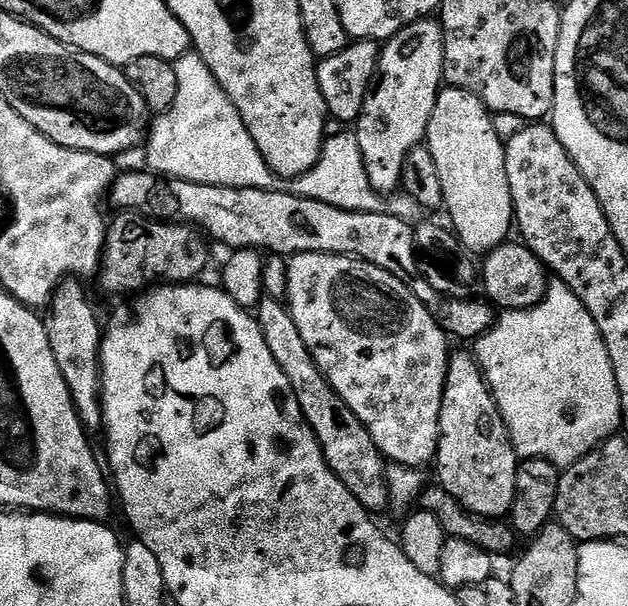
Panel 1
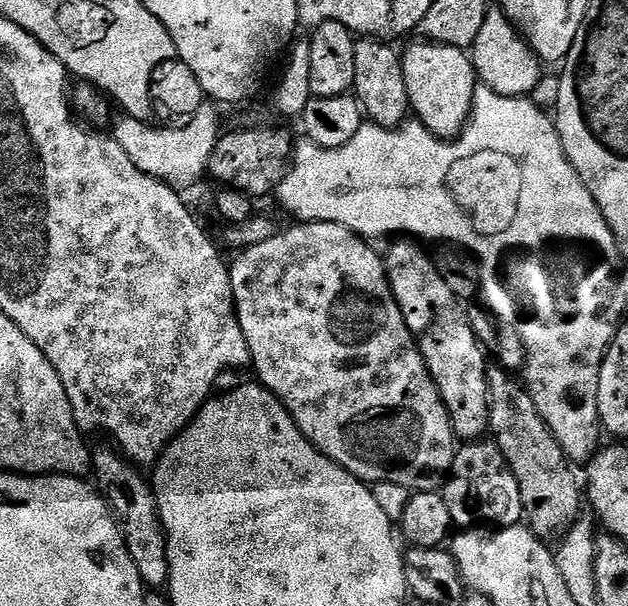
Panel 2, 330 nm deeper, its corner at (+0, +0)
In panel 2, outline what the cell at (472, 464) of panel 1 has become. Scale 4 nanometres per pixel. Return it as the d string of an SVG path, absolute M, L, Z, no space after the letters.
M400 238L395 241L389 252L384 256L384 268L388 272L388 281L392 287L394 298L402 310L402 318L406 318L406 326L416 337L416 343L420 345L420 353L430 370L436 389L440 392L442 402L448 411L448 417L452 423L457 437L464 442L476 442L481 439L483 432L489 431L488 426L488 370L489 357L485 348L471 329L469 313L465 305L446 286L446 278L440 272L437 261L432 260L423 252L419 243L408 238Z

